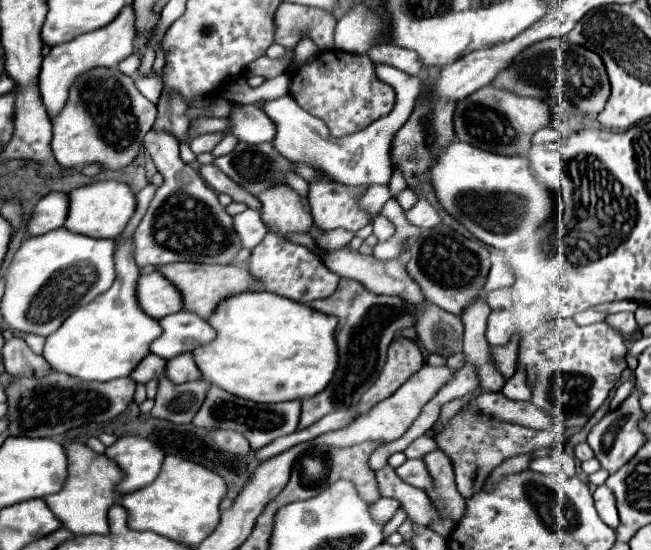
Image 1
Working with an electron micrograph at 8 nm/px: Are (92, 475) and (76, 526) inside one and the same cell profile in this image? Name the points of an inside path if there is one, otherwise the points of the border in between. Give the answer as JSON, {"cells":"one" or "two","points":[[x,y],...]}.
{"cells":"one","points":[[79,496]]}

